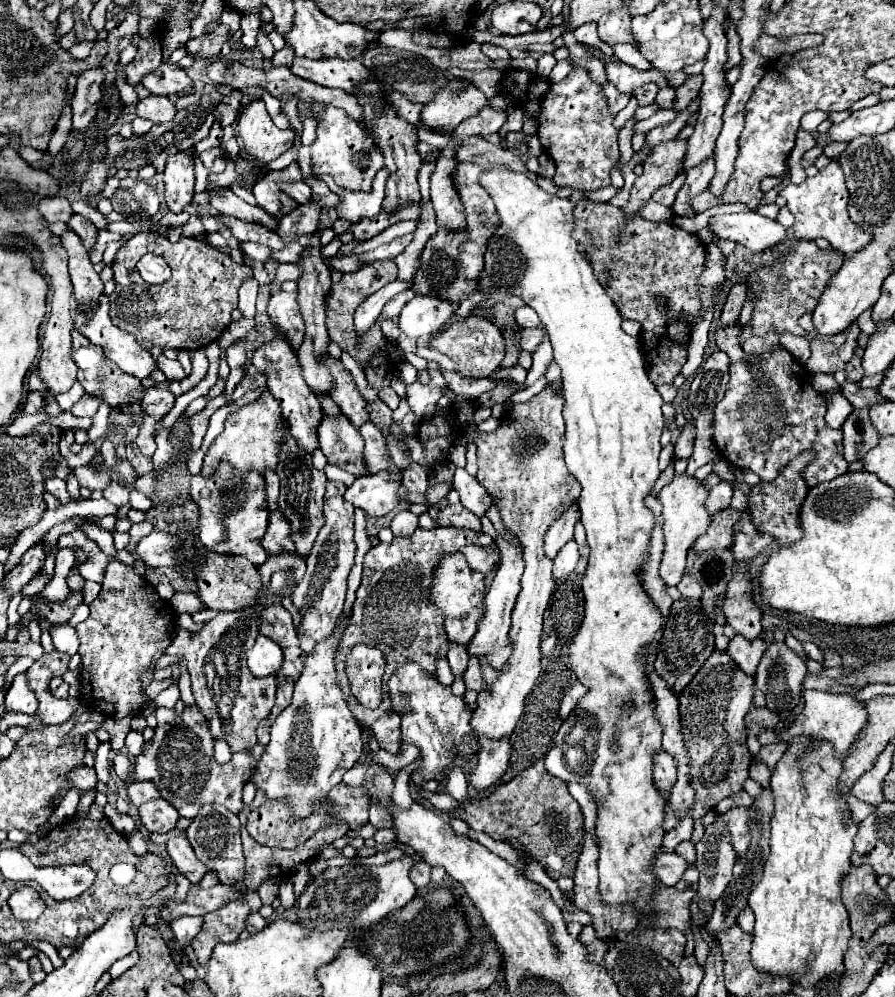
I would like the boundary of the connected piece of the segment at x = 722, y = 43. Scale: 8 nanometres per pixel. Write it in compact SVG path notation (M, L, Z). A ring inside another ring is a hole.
M717 4L711 12L711 18L707 18L707 22L703 24L703 34L707 36L711 48L709 48L709 54L705 58L705 68L703 68L703 88L701 88L701 98L699 98L699 118L697 118L697 124L695 124L695 132L693 136L687 140L687 154L685 154L685 170L703 162L705 158L709 158L715 150L715 140L721 132L721 126L723 126L723 108L731 96L731 88L725 80L725 62L727 62L727 38L725 38L725 32L723 32L723 24L725 24L725 12L723 12L723 6Z

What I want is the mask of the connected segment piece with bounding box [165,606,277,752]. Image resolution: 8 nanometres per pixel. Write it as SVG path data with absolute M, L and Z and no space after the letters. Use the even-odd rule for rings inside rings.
M253 606L219 612L213 620L205 622L201 632L191 634L177 628L171 646L165 650L165 654L177 654L187 660L195 702L205 714L213 736L217 740L225 740L231 746L231 752L241 752L257 744L255 728L271 714L275 704L275 676L255 678L247 670L245 652L259 636L259 626L255 622L257 610L253 610Z

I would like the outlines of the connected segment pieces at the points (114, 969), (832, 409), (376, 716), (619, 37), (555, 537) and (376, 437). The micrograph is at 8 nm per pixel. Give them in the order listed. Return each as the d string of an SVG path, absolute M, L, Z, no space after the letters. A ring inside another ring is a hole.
M137 951L131 952L126 957L117 960L111 966L109 973L112 979L118 978L123 972L133 967L139 960L139 954Z
M837 394L837 396L833 396L833 400L831 400L829 406L827 406L825 422L827 422L829 428L839 430L839 428L843 426L845 418L847 418L851 412L853 412L853 406L847 402L847 398L841 396L841 394Z
M435 526L431 530L417 528L413 536L409 538L395 538L391 544L377 544L365 554L365 568L363 568L363 580L357 590L357 600L353 604L351 612L351 622L345 630L345 636L341 640L339 652L337 652L337 678L339 686L345 692L347 704L353 710L353 716L357 718L359 724L367 726L373 730L377 742L381 748L385 748L391 754L397 754L401 746L401 730L399 730L399 716L395 716L389 694L387 694L387 680L391 674L397 670L397 666L413 660L419 662L421 668L429 674L435 674L435 658L447 654L447 634L443 630L443 618L437 612L437 608L429 606L429 584L431 584L431 574L435 564L439 562L441 554L445 552L459 552L465 544L477 544L477 546L489 546L493 544L493 538L485 532L475 532L469 528L441 528ZM419 598L423 604L419 604ZM427 604L427 606L425 606ZM355 644L367 644L377 650L381 650L387 658L385 674L383 674L383 702L377 710L361 706L361 702L355 702L347 682L345 674L345 658L349 650Z
M621 8L621 10L613 10L611 14L603 16L599 20L599 38L607 44L617 44L617 42L633 44L631 14L625 8Z
M571 506L565 514L561 514L559 520L555 520L547 534L545 534L545 556L547 558L555 558L557 552L569 542L571 538L571 530L573 530L573 522L575 522L575 506Z
M371 421L365 422L359 429L359 434L365 440L365 448L363 448L363 462L369 474L385 470L387 462L385 462L385 438L381 436L381 432L375 428L375 424Z

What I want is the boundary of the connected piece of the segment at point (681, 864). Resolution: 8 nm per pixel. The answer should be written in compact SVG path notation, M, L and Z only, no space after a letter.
M659 852L651 864L651 874L667 886L675 886L681 880L685 870L687 870L687 862L681 856L677 856L675 852L673 854Z

